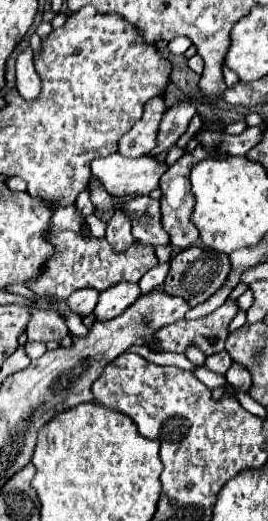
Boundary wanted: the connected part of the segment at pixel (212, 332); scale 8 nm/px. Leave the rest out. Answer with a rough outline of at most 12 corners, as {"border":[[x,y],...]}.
{"border":[[235,300],[199,320],[161,328],[155,342],[163,352],[185,352],[197,344],[211,356],[225,348]]}

